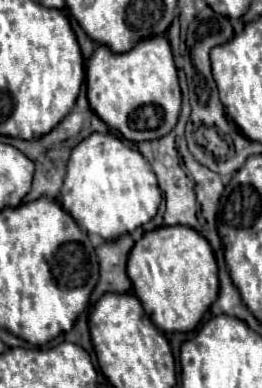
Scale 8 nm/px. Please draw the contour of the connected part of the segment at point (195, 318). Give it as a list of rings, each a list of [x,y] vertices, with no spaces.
[[[158,227],[130,251],[128,275],[146,315],[164,331],[192,331],[218,297],[218,265],[210,243],[192,227]]]

